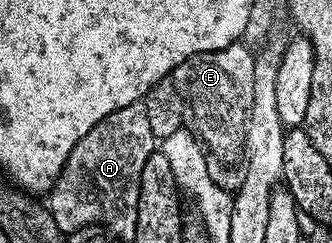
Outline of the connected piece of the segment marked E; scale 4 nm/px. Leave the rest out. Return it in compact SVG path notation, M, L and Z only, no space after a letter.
M235 42L215 52L190 56L171 74L182 101L184 128L196 136L207 155L213 183L228 191L237 191L244 181L249 110L253 105L256 56L242 42Z

